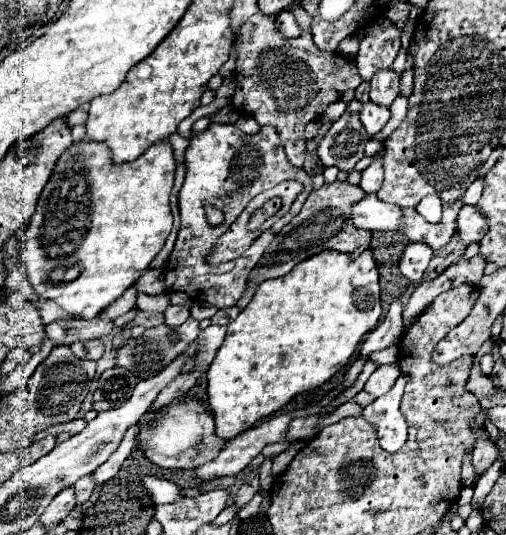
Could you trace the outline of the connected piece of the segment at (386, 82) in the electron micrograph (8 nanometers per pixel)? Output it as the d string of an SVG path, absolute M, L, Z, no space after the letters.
M393 70L377 72L373 76L369 96L371 96L371 102L389 108L393 100L399 96L399 76Z

